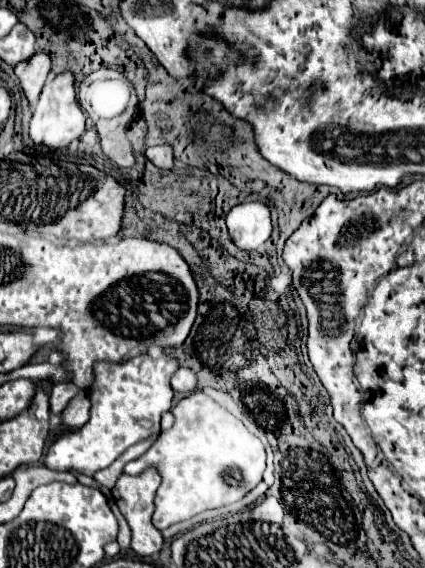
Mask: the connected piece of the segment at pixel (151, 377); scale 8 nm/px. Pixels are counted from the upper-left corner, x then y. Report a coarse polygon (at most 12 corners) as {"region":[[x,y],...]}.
{"region":[[170,354],[94,362],[86,426],[48,450],[50,470],[94,476],[160,432]]}

